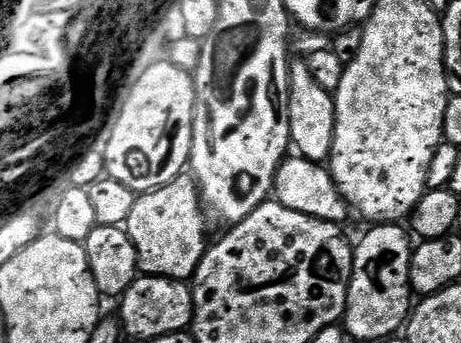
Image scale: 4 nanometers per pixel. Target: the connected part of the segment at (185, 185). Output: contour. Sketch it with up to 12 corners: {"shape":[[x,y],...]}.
{"shape":[[192,176],[138,196],[123,226],[146,277],[188,282],[211,237]]}

